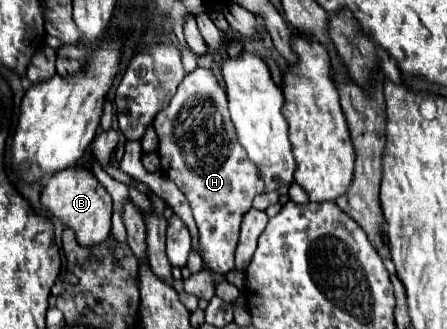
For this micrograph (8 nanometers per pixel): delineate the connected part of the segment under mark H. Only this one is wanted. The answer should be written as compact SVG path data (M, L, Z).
M195 69L189 73L169 107L165 107L153 127L159 135L159 157L165 175L185 193L195 223L201 233L203 259L215 273L229 273L235 269L233 257L239 241L239 227L243 215L251 209L253 197L263 193L257 167L247 159L243 147L237 143L233 123L229 119L227 95L209 69Z

